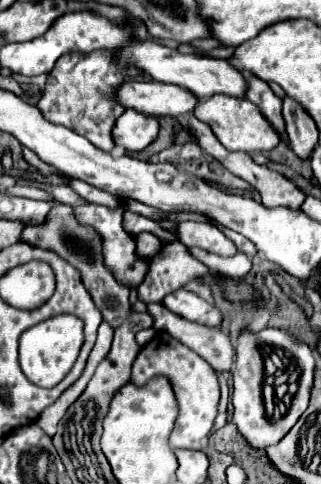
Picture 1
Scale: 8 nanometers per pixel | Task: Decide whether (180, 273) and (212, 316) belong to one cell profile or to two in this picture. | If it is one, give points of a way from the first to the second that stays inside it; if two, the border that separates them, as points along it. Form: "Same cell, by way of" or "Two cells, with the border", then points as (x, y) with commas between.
Two cells, with the border (163, 304), (166, 295), (178, 289), (186, 289), (186, 291), (198, 295), (200, 299), (204, 299)

